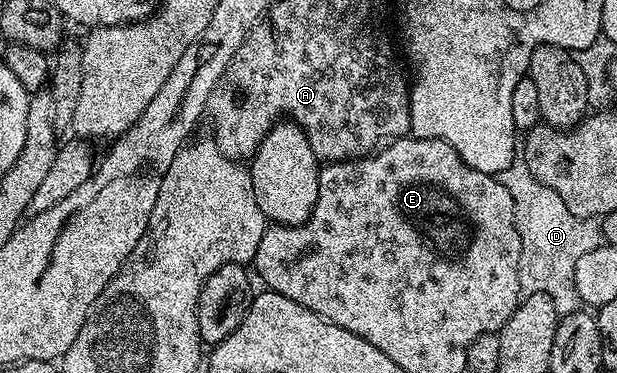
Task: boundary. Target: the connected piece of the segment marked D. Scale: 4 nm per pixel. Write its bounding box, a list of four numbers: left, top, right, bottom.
[497,162,600,314]

